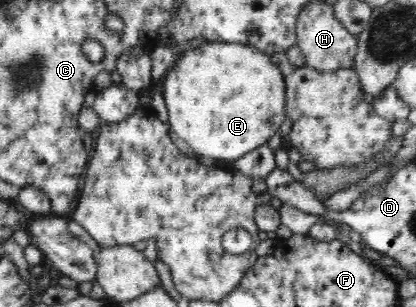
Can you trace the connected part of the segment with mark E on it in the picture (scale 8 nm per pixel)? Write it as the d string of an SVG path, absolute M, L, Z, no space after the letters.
M217 41L204 43L176 55L173 68L167 71L163 82L163 98L168 110L171 130L185 140L195 154L231 161L267 142L286 118L286 84L283 73L267 53L250 45Z

